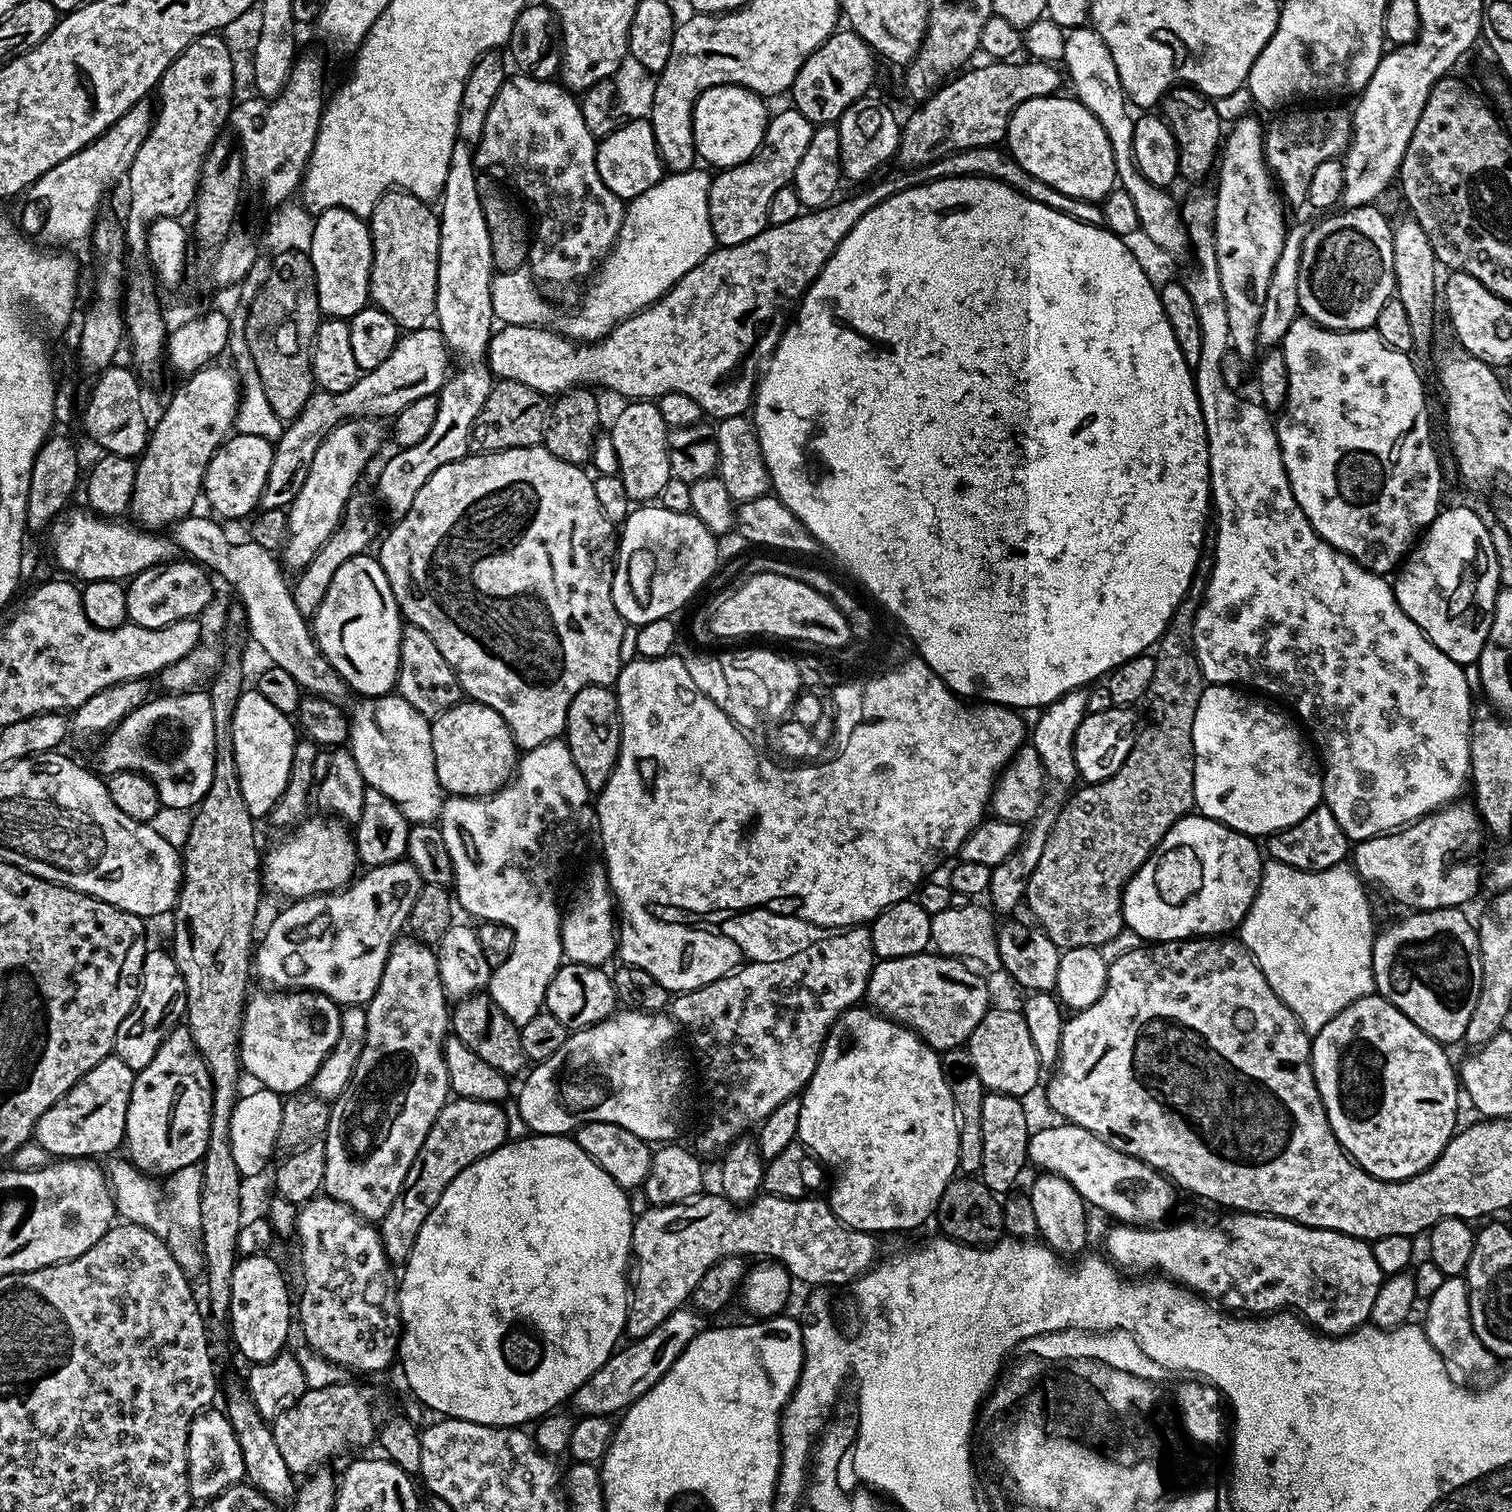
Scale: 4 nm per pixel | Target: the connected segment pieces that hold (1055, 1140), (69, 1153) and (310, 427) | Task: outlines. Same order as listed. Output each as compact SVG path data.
M1056 1122L1049 1128L1040 1128L1031 1133L1028 1138L1028 1159L1034 1165L1040 1167L1039 1171L1044 1174L1060 1176L1078 1190L1085 1205L1093 1209L1101 1208L1108 1216L1113 1216L1113 1221L1122 1224L1134 1224L1137 1226L1156 1226L1169 1219L1168 1211L1176 1204L1177 1189L1171 1180L1160 1172L1155 1172L1148 1164L1143 1164L1138 1158L1128 1156L1111 1148L1106 1142L1102 1142L1090 1130L1086 1130L1077 1124Z
M116 1055L106 1057L98 1066L94 1066L67 1092L42 1118L38 1118L34 1140L44 1147L49 1157L52 1158L100 1158L107 1152L112 1152L116 1147L125 1143L124 1127L126 1126L126 1110L130 1102L130 1090L134 1073L126 1062L122 1062Z
M427 326L414 329L401 335L396 341L394 350L382 366L372 372L360 375L358 382L345 392L313 391L306 406L280 434L272 450L270 474L266 480L264 493L260 495L259 507L287 509L298 498L298 490L306 483L306 474L310 474L310 462L314 462L314 453L322 446L324 439L344 420L357 418L381 418L380 416L395 417L414 398L436 396L440 387L450 375L450 353L444 335L439 327Z

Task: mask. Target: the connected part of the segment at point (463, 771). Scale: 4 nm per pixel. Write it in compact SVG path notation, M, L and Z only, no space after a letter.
M461 702L431 721L434 766L445 793L488 796L512 779L518 759L516 741L506 722L490 706Z

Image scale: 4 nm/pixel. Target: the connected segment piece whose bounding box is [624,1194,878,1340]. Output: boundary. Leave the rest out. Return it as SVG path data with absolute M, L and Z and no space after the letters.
M701 1194L683 1204L662 1204L659 1206L651 1206L650 1208L641 1211L639 1215L635 1217L634 1223L632 1225L632 1243L634 1245L634 1256L636 1259L636 1256L638 1259L640 1259L640 1269L636 1272L636 1284L634 1280L634 1287L631 1289L630 1292L630 1303L628 1305L628 1317L626 1318L626 1322L624 1323L624 1330L625 1333L629 1337L631 1337L632 1340L641 1340L646 1334L650 1334L650 1330L654 1330L654 1326L662 1326L662 1322L666 1322L666 1318L670 1318L670 1314L674 1314L674 1310L678 1310L679 1308L685 1307L691 1301L692 1298L692 1291L694 1290L694 1286L698 1286L698 1282L700 1279L702 1279L702 1274L706 1274L706 1270L710 1270L710 1266L714 1266L714 1262L718 1262L722 1258L726 1258L727 1256L743 1256L745 1258L751 1258L751 1256L760 1256L756 1258L767 1258L769 1261L781 1264L782 1267L787 1270L788 1275L792 1277L793 1281L799 1282L800 1280L804 1284L816 1284L812 1286L828 1286L824 1284L844 1284L847 1285L848 1283L851 1283L857 1276L863 1275L864 1272L868 1271L871 1267L875 1265L875 1262L877 1261L878 1256L876 1257L876 1242L877 1240L871 1233L868 1232L860 1232L856 1231L853 1228L847 1228L845 1225L840 1221L835 1214L833 1214L831 1207L827 1203L824 1204L820 1200L816 1200L817 1198L805 1198L803 1200L791 1200L790 1198L782 1198L781 1196L769 1196L767 1194L760 1194L757 1195L756 1199L743 1205L740 1207L737 1207L737 1205L733 1204L731 1200L727 1200L725 1196L719 1195L719 1194L713 1194L713 1196L708 1196L709 1194Z

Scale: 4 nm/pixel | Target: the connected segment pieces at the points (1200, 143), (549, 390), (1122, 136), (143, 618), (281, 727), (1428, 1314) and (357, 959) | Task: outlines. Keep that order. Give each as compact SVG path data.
M1176 86L1162 101L1162 115L1170 130L1176 136L1176 146L1180 149L1178 172L1188 180L1200 180L1208 171L1215 169L1222 152L1222 128L1220 132L1220 112L1213 101L1203 92L1191 86Z
M1000 146L967 148L961 152L943 156L942 159L934 161L933 164L923 164L921 168L910 168L901 171L901 173L901 176L888 176L885 180L877 179L875 182L872 182L877 182L877 184L869 183L867 185L869 188L866 189L865 192L858 193L857 196L848 196L845 200L841 200L841 198L837 199L835 202L828 204L827 207L801 211L800 215L795 216L790 222L782 222L781 224L773 224L763 228L757 236L750 238L746 242L742 242L738 246L730 246L729 248L717 247L702 263L698 266L694 266L694 270L687 272L661 300L654 301L650 307L644 308L638 314L634 314L630 318L626 318L621 324L616 324L611 332L602 340L595 342L577 342L575 340L569 340L567 336L553 330L551 327L537 326L535 324L505 324L497 327L492 333L492 340L488 343L488 355L486 357L488 371L492 373L496 380L522 382L522 386L530 386L530 390L538 390L543 396L549 398L555 398L559 396L560 393L567 392L568 389L580 385L597 386L596 384L601 384L602 387L613 388L618 395L628 396L624 398L631 398L632 400L659 398L665 396L668 392L686 394L686 398L694 398L694 402L698 402L698 406L702 406L702 410L709 417L716 416L715 418L723 418L726 416L742 416L751 409L754 403L756 386L762 375L762 369L765 367L768 357L772 355L772 351L775 350L776 343L780 340L780 335L784 332L786 325L789 323L790 313L799 305L801 296L807 292L813 280L816 279L817 274L824 268L825 262L834 254L834 250L840 245L842 238L846 238L846 234L850 234L850 230L854 225L857 224L871 208L878 206L882 202L886 202L886 198L890 198L894 194L898 194L907 188L913 188L919 184L926 184L930 180L945 180L951 176L986 176L989 180L1000 180L1003 184L1009 184L1015 192L1022 193L1026 198L1030 198L1034 202L1042 202L1042 206L1050 206L1054 210L1058 210L1078 222L1086 222L1090 226L1101 226L1104 224L1104 209L1099 203L1091 200L1070 198L1066 194L1062 194L1058 190L1046 186L1046 182L1034 178L1034 174L1022 170L1022 166L1016 159Z
M1091 26L1069 28L1066 33L1065 52L1062 59L1063 71L1066 73L1067 79L1068 76L1072 79L1073 90L1071 89L1071 91L1074 93L1075 99L1080 100L1082 106L1086 106L1086 110L1090 110L1090 114L1094 114L1094 118L1098 118L1098 122L1102 122L1102 130L1106 130L1106 138L1110 138L1110 150L1114 150L1116 178L1119 187L1124 188L1126 194L1130 194L1130 199L1134 202L1134 211L1138 214L1140 223L1139 231L1144 232L1145 238L1154 247L1161 248L1162 251L1169 252L1172 256L1182 255L1184 251L1189 251L1190 241L1188 229L1184 226L1181 205L1171 196L1171 191L1168 188L1154 186L1154 182L1150 182L1138 170L1134 158L1134 126L1136 125L1134 112L1130 107L1128 95L1124 92L1122 78L1118 78L1118 66L1114 66L1114 58L1110 58L1110 46L1106 46L1106 42L1102 42L1102 34L1098 34Z
M177 558L169 560L166 564L156 564L153 568L142 570L126 584L128 620L143 628L161 628L179 620L196 618L211 598L209 573L188 558Z
M246 690L238 698L238 706L234 706L232 733L234 734L234 762L238 766L238 782L242 786L242 798L246 802L246 810L250 810L254 818L267 817L282 798L287 780L290 778L291 758L298 739L297 725L290 719L289 713L277 710L267 698L262 698L260 692Z
M1449 1276L1442 1282L1442 1286L1438 1286L1438 1290L1434 1290L1434 1294L1427 1297L1426 1304L1428 1309L1424 1312L1424 1320L1422 1319L1422 1327L1426 1338L1430 1342L1430 1346L1434 1346L1434 1350L1441 1356L1444 1363L1448 1365L1453 1373L1465 1372L1468 1375L1467 1383L1472 1386L1488 1386L1491 1385L1494 1377L1497 1375L1498 1358L1489 1350L1483 1342L1478 1338L1478 1334L1474 1334L1474 1322L1470 1318L1470 1302L1468 1301L1468 1281L1464 1276Z
M407 859L368 868L348 887L326 895L308 896L285 905L272 923L266 938L254 950L254 970L277 991L316 991L341 1006L367 1005L377 992L393 942L407 925L410 910L423 888L423 880Z

